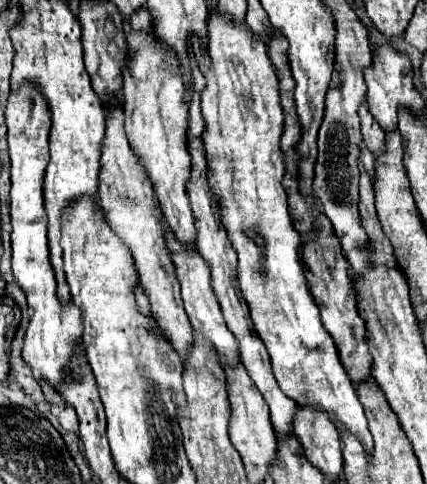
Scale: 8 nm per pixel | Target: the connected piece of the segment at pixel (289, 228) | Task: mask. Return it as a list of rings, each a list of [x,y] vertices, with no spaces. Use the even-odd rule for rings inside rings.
[[[210,16],[206,54],[212,58],[212,64],[210,68],[204,64],[200,68],[206,78],[206,88],[200,96],[206,120],[204,148],[210,162],[210,184],[222,210],[222,222],[238,252],[238,280],[254,328],[268,348],[282,392],[298,406],[326,412],[340,430],[360,440],[366,460],[370,460],[374,442],[364,408],[338,360],[332,336],[322,326],[320,310],[302,264],[302,234],[288,212],[288,192],[282,186],[286,164],[280,148],[284,112],[268,50],[264,44],[250,44],[246,22],[234,24],[226,16]],[[250,228],[264,240],[264,246],[248,236]]]

